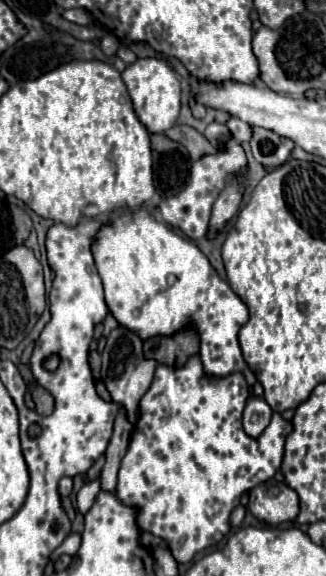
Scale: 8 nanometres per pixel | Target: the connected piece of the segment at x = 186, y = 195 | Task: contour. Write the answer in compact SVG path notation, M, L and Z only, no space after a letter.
M229 140L227 146L219 154L205 156L205 158L193 162L190 168L187 188L181 190L179 196L163 198L159 202L159 206L157 206L157 210L161 212L161 216L163 216L163 220L167 224L171 224L173 228L179 228L185 236L189 236L193 240L203 238L207 234L211 206L213 206L217 194L223 190L227 174L235 174L235 172L243 170L245 166L247 166L247 160L245 160L245 152L243 152L241 144L237 140Z

